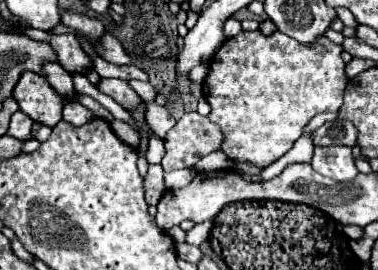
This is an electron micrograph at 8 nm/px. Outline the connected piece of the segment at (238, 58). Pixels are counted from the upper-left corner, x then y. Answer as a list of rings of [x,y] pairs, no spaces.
[[[240,31],[230,37],[210,61],[210,71],[204,81],[204,97],[212,107],[210,121],[220,125],[226,135],[222,151],[238,163],[252,163],[256,167],[268,167],[278,161],[286,151],[292,149],[296,139],[302,135],[308,121],[324,111],[338,111],[342,107],[342,95],[348,83],[344,73],[344,61],[340,57],[342,47],[322,37],[314,47],[296,43],[276,31],[266,37],[260,31]]]

